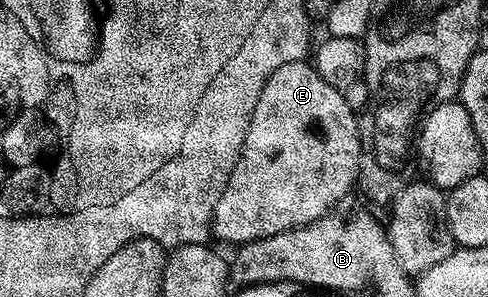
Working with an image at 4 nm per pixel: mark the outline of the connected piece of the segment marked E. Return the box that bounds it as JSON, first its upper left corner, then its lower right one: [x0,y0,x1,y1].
[211,60,360,247]

